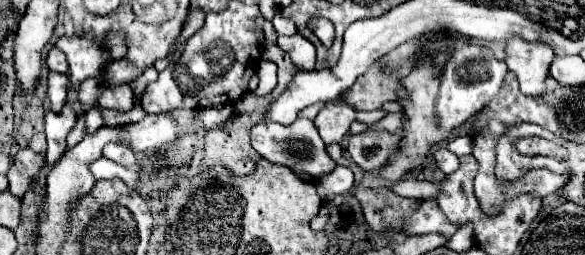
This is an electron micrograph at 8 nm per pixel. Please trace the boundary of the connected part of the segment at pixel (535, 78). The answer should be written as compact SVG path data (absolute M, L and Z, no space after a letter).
M512 37L506 41L506 65L512 73L516 73L520 91L524 95L544 93L544 81L552 59L554 51L544 43L528 43L520 37Z

